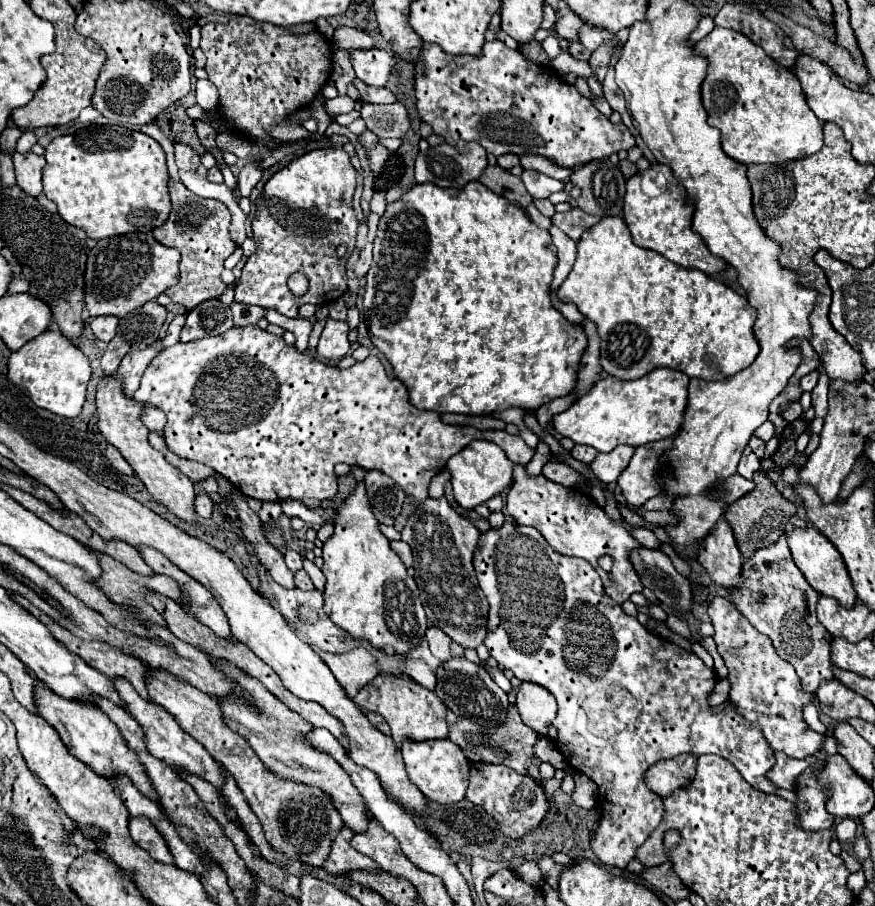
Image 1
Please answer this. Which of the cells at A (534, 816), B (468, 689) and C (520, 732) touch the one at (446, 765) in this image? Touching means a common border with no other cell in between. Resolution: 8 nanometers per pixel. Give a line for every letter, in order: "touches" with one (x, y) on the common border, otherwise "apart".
A: touches (468, 779)
B: apart
C: touches (459, 748)

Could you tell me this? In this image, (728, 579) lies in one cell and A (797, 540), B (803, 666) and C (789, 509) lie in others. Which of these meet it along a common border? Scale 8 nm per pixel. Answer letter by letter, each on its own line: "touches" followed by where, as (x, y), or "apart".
A: apart
B: touches (739, 575)
C: touches (734, 537)

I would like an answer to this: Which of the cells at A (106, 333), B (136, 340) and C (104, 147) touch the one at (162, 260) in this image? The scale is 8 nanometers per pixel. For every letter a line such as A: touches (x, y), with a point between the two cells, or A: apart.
A: touches (107, 315)
B: touches (137, 308)
C: touches (125, 233)

